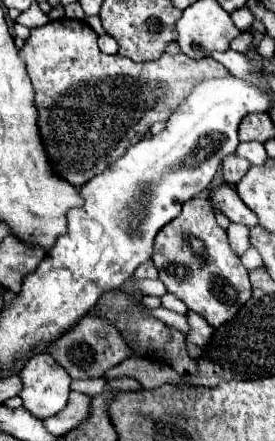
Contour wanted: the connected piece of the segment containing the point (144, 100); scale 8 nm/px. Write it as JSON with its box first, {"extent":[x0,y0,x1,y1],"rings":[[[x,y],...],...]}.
{"extent":[20,18,230,186],"rings":[[[60,18],[40,28],[32,28],[20,56],[26,62],[28,76],[36,90],[38,126],[54,172],[74,186],[84,186],[92,176],[100,174],[108,164],[124,156],[128,146],[140,142],[154,122],[166,122],[178,108],[180,100],[192,92],[200,80],[224,78],[230,72],[212,58],[188,58],[184,54],[164,54],[154,62],[136,64],[124,56],[108,56],[98,50],[98,34],[84,20]]]}

